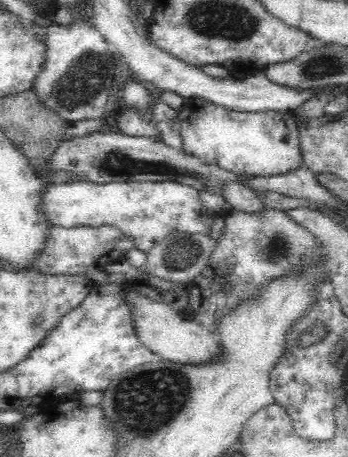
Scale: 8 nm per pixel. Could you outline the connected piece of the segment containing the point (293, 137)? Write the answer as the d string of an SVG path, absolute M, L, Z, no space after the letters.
M187 98L177 117L185 153L215 164L244 182L281 175L306 165L299 141L299 122L293 111L232 111L202 98Z

